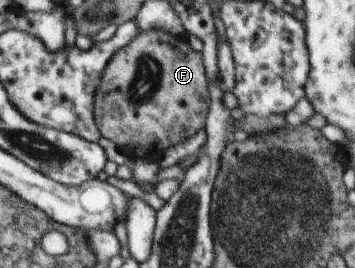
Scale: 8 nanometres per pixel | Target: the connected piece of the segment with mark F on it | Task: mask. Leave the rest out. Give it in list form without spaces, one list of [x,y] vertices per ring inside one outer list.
[[[162,30],[138,33],[126,47],[110,58],[103,71],[93,107],[102,137],[115,143],[123,153],[134,159],[159,160],[168,147],[174,147],[200,129],[205,129],[210,103],[205,71],[203,55],[193,51],[182,36]]]

